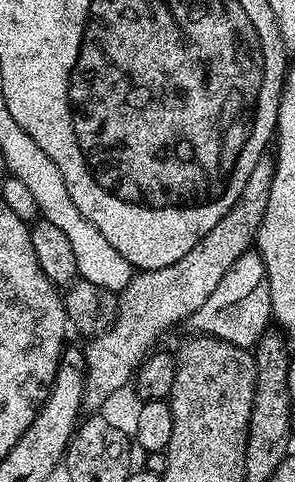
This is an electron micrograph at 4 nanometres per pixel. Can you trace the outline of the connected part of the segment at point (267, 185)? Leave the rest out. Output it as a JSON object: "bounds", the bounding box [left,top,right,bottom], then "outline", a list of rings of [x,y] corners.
{"bounds":[83,154,274,409],"outline":[[[266,154],[259,158],[259,162],[255,162],[255,170],[251,170],[239,198],[235,198],[235,206],[231,206],[231,210],[227,210],[227,214],[223,214],[223,218],[219,218],[219,222],[215,222],[215,227],[207,230],[205,237],[195,246],[191,246],[191,250],[187,250],[187,254],[183,254],[183,258],[179,258],[179,262],[150,272],[138,271],[131,278],[131,282],[127,282],[125,289],[117,296],[117,321],[103,334],[92,337],[88,341],[89,348],[84,349],[85,395],[83,404],[86,409],[100,409],[104,399],[113,390],[128,385],[132,381],[137,367],[141,365],[141,361],[156,345],[153,343],[180,320],[188,321],[192,318],[195,310],[199,310],[199,306],[203,306],[203,302],[207,302],[209,295],[215,291],[215,286],[219,286],[223,274],[227,274],[227,270],[231,270],[231,266],[235,266],[237,259],[254,247],[257,231],[263,222],[263,214],[267,212],[267,198],[271,198],[273,161],[274,157]]]}

